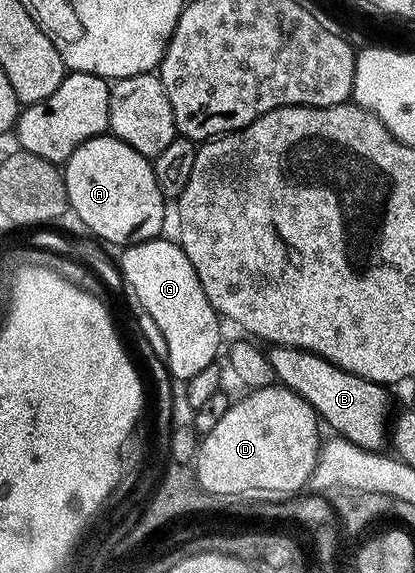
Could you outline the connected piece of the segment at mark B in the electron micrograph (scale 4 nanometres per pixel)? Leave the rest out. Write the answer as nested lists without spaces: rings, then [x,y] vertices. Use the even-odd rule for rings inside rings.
[[[274,345],[267,356],[273,376],[280,384],[295,391],[312,406],[318,416],[342,439],[364,450],[380,452],[389,437],[389,415],[387,417],[386,388],[373,381],[351,375],[329,360],[306,349],[292,349],[286,345]]]

